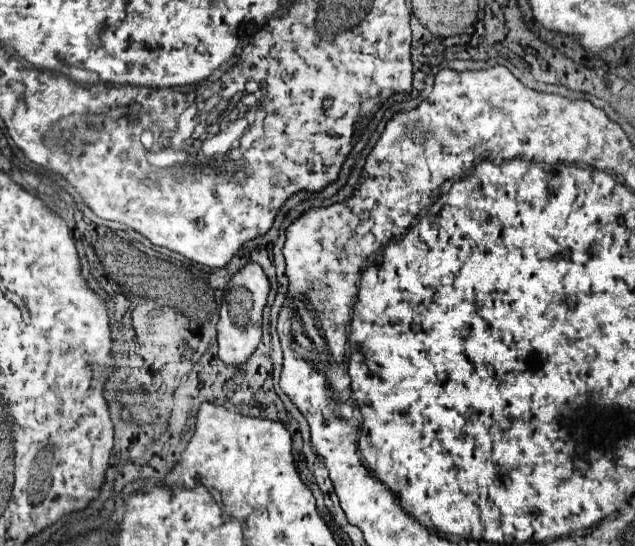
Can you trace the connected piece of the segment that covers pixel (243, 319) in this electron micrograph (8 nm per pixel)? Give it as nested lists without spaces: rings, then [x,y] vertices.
[[[247,262],[241,270],[237,270],[229,284],[225,286],[225,302],[221,306],[221,316],[217,324],[217,340],[219,340],[219,358],[229,366],[241,366],[249,354],[257,348],[261,340],[261,314],[269,296],[269,280],[259,264]]]

